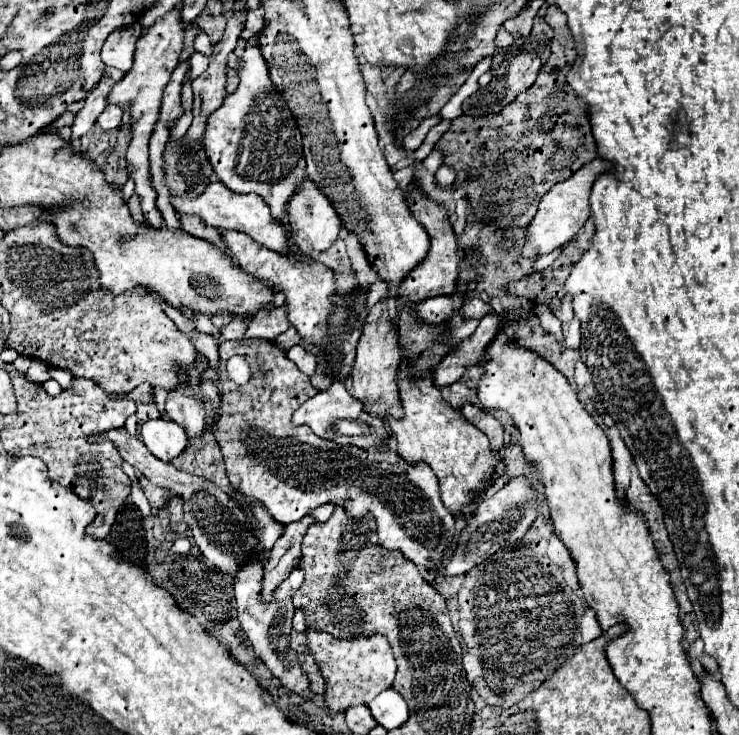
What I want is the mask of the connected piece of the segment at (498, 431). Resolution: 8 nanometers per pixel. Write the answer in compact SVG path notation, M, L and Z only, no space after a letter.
M464 405L464 407L462 407L462 415L464 415L474 427L478 427L484 435L488 435L488 439L490 439L490 449L492 449L494 453L500 453L500 451L502 451L502 447L504 447L504 439L502 439L504 429L502 429L502 425L500 425L498 419L494 419L490 413L486 413L486 411L482 411L482 409L474 407L474 405Z

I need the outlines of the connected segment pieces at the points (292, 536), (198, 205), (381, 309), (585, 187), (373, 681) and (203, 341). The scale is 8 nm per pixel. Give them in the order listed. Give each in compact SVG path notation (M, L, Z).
M302 517L300 521L286 525L284 535L274 543L270 557L270 563L264 565L264 577L262 577L262 591L260 591L260 601L262 603L270 603L274 597L276 587L290 575L290 571L294 569L300 553L300 543L302 537L306 533L306 529L314 523L314 517Z
M216 181L216 183L210 183L200 197L194 197L194 199L170 197L170 203L178 215L198 215L206 225L210 225L214 229L220 229L220 231L234 229L234 231L250 235L254 241L258 241L260 245L266 245L268 249L274 249L278 253L288 251L286 249L286 239L288 239L286 231L280 227L278 221L272 219L268 205L256 193L240 195L240 193L234 193L228 187L224 187L220 181Z
M376 303L370 309L370 315L366 319L364 331L358 341L356 349L356 361L352 369L352 389L350 395L354 399L360 399L368 413L384 419L386 415L392 415L400 419L404 413L400 409L400 399L398 399L398 385L396 385L396 369L400 365L400 349L398 349L398 335L396 327L392 325L388 317L388 309L384 303Z
M594 159L588 165L584 165L584 169L578 169L572 177L556 183L540 201L538 211L534 215L534 219L530 221L530 225L526 227L526 237L522 241L520 253L526 259L536 259L542 255L552 253L554 249L562 247L564 243L568 243L578 229L586 223L586 219L590 217L590 205L588 205L588 197L590 197L590 189L594 179L604 173L604 171L612 171L612 163L604 161L604 159Z
M310 625L306 633L306 645L326 681L324 703L326 703L328 715L332 717L354 705L372 701L378 693L388 689L394 681L396 661L388 641L382 635L372 635L372 647L370 645L362 647L356 641L346 641L346 639L340 641L324 631L318 631L314 625Z
M196 329L188 331L188 337L194 341L196 351L198 351L200 355L204 355L208 369L212 369L212 371L218 375L218 373L220 373L220 369L218 369L218 357L220 357L220 355L218 355L218 341L216 341L212 335L200 333L200 331L196 331Z

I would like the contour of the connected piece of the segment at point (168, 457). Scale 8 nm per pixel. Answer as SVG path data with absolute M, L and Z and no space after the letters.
M162 417L146 421L142 425L140 437L142 437L142 443L150 449L150 453L166 463L178 457L188 445L188 437L184 429L174 421L166 421Z

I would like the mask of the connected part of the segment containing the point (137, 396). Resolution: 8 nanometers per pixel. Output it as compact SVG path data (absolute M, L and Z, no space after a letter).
M142 383L142 385L138 385L138 387L136 387L128 397L134 399L134 401L152 401L150 391L152 391L152 387L150 387L148 383Z

